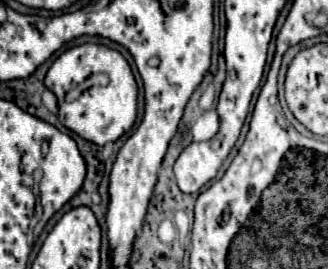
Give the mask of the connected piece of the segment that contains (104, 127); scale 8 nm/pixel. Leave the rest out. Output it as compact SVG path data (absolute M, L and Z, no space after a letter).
M80 44L62 52L50 66L44 84L58 98L60 122L94 144L116 142L136 122L138 86L134 76L124 76L124 56L104 44Z

